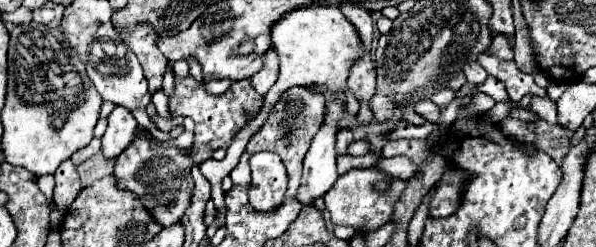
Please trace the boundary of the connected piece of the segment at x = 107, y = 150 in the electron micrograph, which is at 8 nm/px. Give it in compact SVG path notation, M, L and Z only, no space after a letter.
M115 106L113 112L107 116L107 130L101 138L105 158L117 158L117 154L121 154L121 150L125 150L133 140L135 130L137 122L133 114L123 106Z

